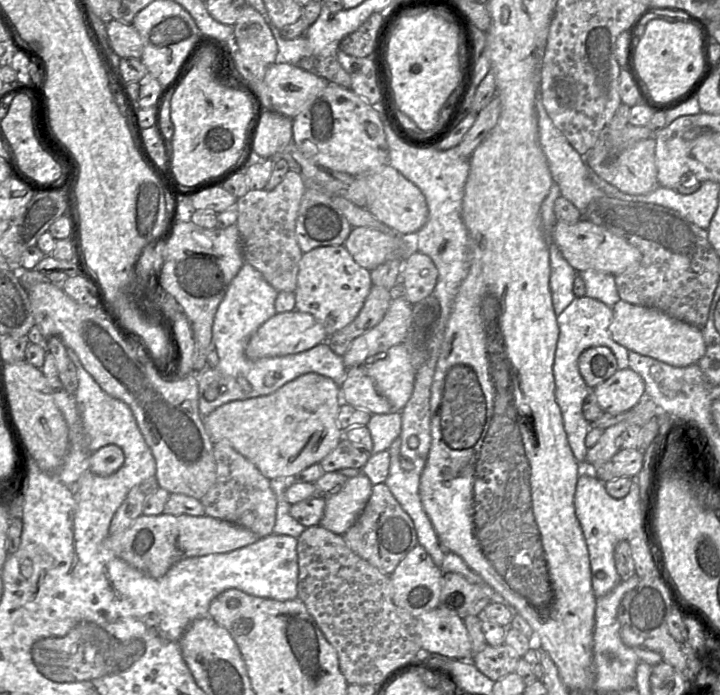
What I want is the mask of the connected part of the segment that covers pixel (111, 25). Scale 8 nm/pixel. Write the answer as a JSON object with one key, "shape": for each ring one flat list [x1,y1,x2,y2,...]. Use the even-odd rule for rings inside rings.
{"shape":[[112,19,106,25,106,32,116,55,120,58,141,59,143,43,132,24,124,24]]}

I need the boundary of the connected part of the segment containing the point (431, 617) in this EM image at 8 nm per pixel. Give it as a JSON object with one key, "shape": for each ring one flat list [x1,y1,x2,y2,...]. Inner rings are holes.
{"shape":[[437,607,421,614,416,632,424,651,457,660,474,656,463,619,453,612]]}

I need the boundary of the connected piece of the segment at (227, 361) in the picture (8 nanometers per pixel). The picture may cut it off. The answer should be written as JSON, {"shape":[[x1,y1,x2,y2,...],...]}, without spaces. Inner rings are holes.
{"shape":[[245,262,231,281,217,308,212,327,212,344,217,351,219,362,215,368,206,365,194,373,198,382,198,405,202,418,228,402,273,394,286,383,307,373,328,377,339,387,343,383,348,369,342,357,335,354,327,342,298,354,257,360,246,356,245,349,251,336,276,314,275,300,278,293,258,270]]}

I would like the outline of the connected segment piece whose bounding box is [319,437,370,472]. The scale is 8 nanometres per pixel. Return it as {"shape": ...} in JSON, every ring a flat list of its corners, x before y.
{"shape":[[343,437,337,447,320,462,324,472,345,468,362,469,370,454]]}

